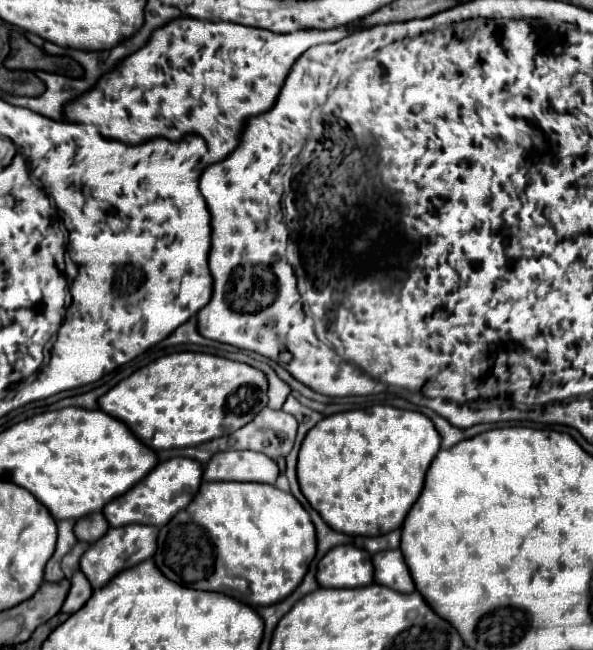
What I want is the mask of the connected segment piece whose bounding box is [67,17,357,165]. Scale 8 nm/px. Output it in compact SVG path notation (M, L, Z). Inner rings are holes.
M181 17L165 27L157 29L147 47L129 55L113 73L103 75L103 79L85 95L67 105L67 121L73 123L91 123L107 139L117 139L125 143L143 143L153 137L167 137L177 141L189 133L201 135L207 141L207 155L203 157L205 165L225 159L239 141L243 123L259 113L265 113L273 107L279 95L279 89L291 69L291 65L309 49L323 43L335 43L357 31L353 25L327 31L295 31L277 35L265 29L245 27L237 23L213 23L207 19Z

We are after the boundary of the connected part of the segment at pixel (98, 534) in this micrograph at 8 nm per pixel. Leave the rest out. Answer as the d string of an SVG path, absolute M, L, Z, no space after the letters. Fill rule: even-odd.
M95 513L95 515L87 515L83 519L79 519L75 523L75 535L79 541L87 541L87 543L95 543L99 541L109 529L109 523L105 519L103 513Z

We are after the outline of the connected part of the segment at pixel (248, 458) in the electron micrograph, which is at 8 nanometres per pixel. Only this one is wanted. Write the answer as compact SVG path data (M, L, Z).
M219 451L205 467L203 481L257 481L273 485L279 467L257 451Z

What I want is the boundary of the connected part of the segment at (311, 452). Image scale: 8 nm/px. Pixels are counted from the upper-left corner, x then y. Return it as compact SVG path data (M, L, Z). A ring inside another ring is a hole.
M373 405L367 409L351 409L335 413L319 421L303 439L297 463L297 479L303 495L323 521L347 535L387 535L403 525L409 509L417 501L425 473L441 449L441 437L429 417L419 411L397 409L391 405Z

